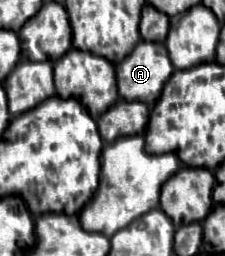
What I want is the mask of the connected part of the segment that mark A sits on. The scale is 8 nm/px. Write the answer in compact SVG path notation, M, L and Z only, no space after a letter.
M141 40L135 50L115 66L117 88L123 100L153 104L173 74L165 44Z

